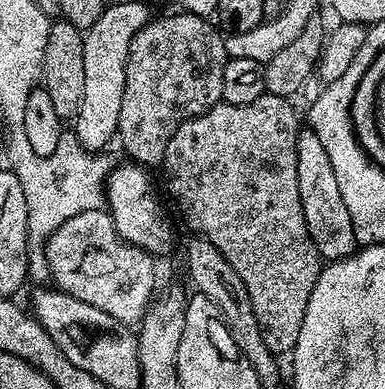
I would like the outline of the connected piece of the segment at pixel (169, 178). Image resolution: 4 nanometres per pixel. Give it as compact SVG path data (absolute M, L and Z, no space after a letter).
M267 93L258 97L258 101L250 101L250 105L218 102L206 113L178 125L170 145L166 145L162 164L168 191L185 225L193 236L210 241L230 261L234 273L242 277L242 285L250 293L250 305L254 305L254 317L258 317L258 329L262 329L262 341L277 357L291 356L296 348L302 317L306 317L306 305L310 305L310 293L314 293L322 266L318 249L314 249L306 229L306 217L302 217L302 197L298 197L296 146L302 119L296 116L292 105L292 99Z

